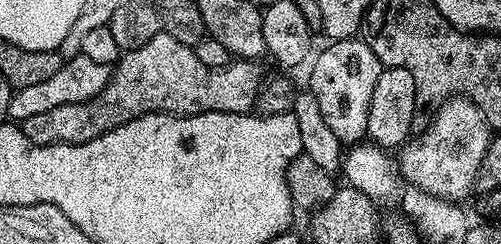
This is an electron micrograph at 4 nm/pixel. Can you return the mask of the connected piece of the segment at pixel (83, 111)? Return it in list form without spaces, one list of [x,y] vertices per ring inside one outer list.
[[[159,34],[150,40],[146,40],[146,44],[142,44],[138,48],[129,50],[119,55],[120,63],[114,66],[114,73],[112,79],[106,84],[106,88],[102,88],[102,92],[98,92],[98,96],[94,96],[85,102],[78,104],[61,104],[58,108],[49,108],[47,112],[35,114],[35,116],[26,116],[26,120],[19,123],[19,128],[26,136],[29,144],[34,146],[77,146],[78,144],[86,144],[90,140],[94,140],[98,136],[102,136],[106,132],[110,132],[114,128],[118,128],[122,124],[126,124],[130,120],[134,120],[143,114],[178,114],[187,116],[189,114],[205,114],[206,112],[226,112],[227,114],[246,114],[249,113],[256,105],[256,97],[260,91],[262,83],[265,81],[266,74],[260,71],[261,63],[256,60],[234,60],[229,66],[222,68],[206,68],[206,64],[200,63],[193,47],[182,44],[182,40],[174,40],[174,36],[166,36]]]

